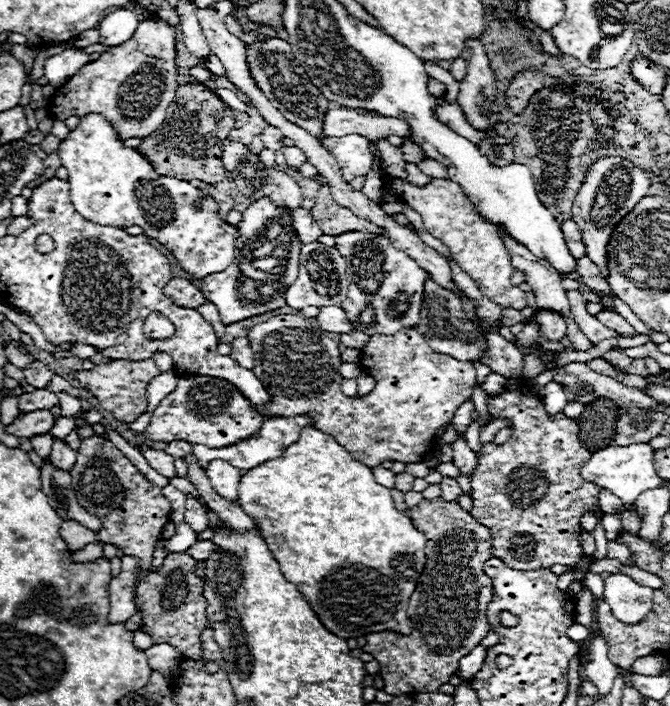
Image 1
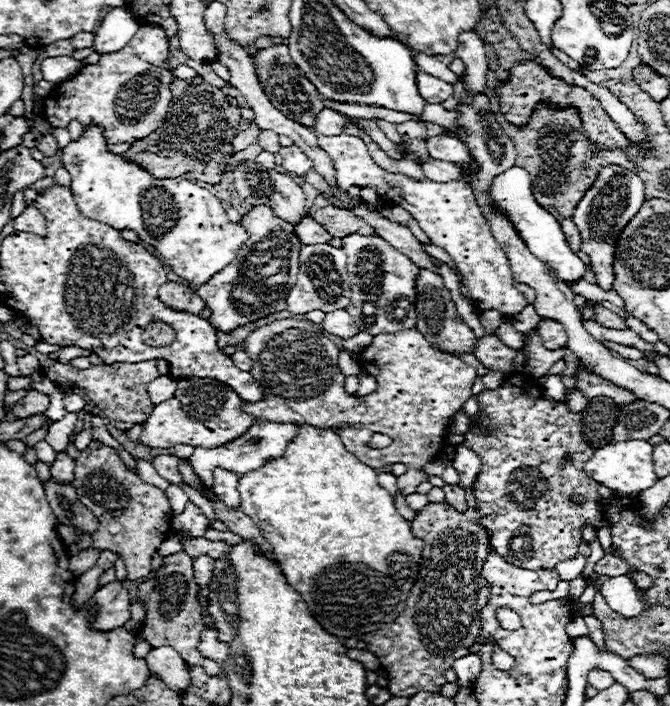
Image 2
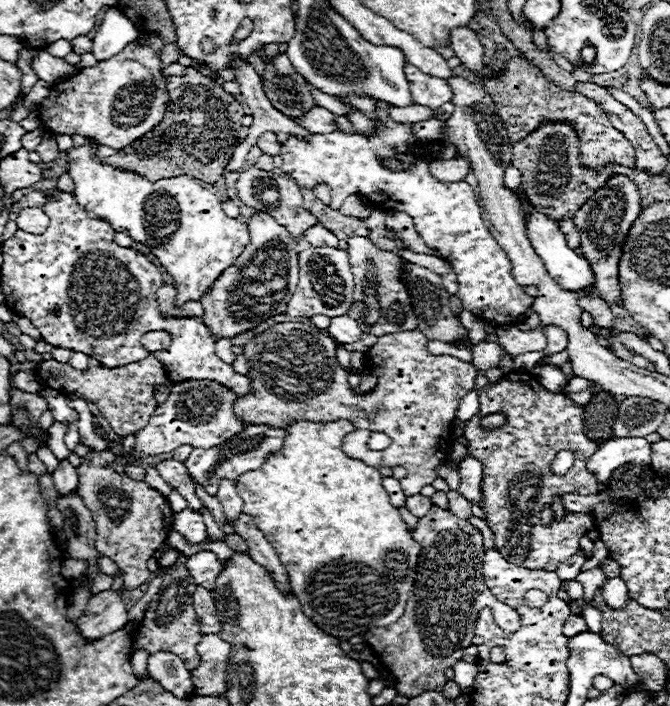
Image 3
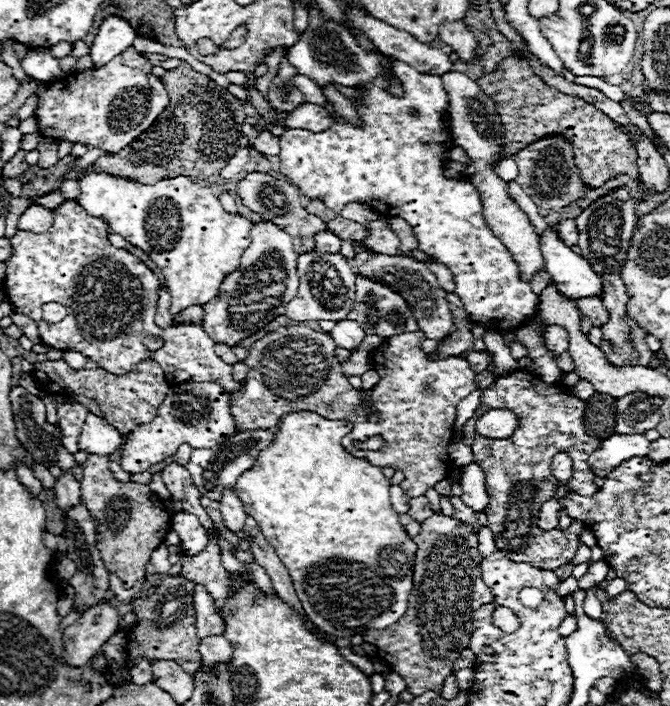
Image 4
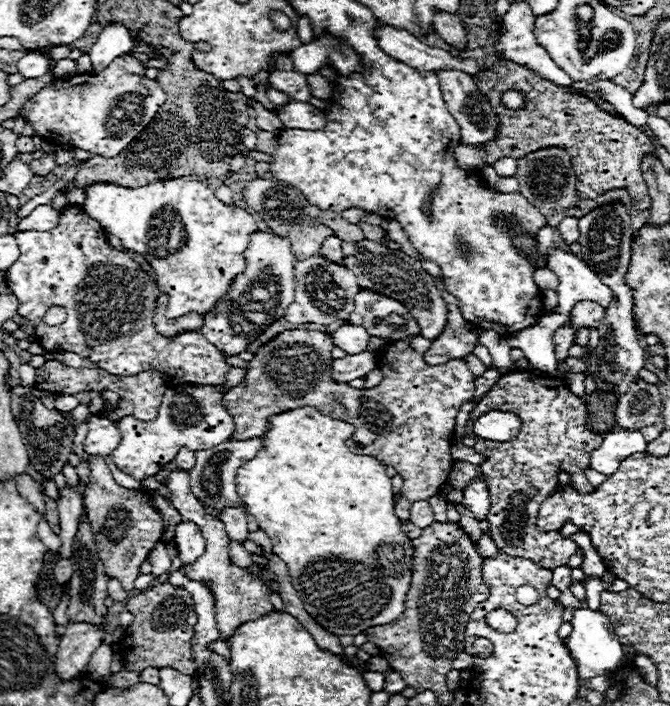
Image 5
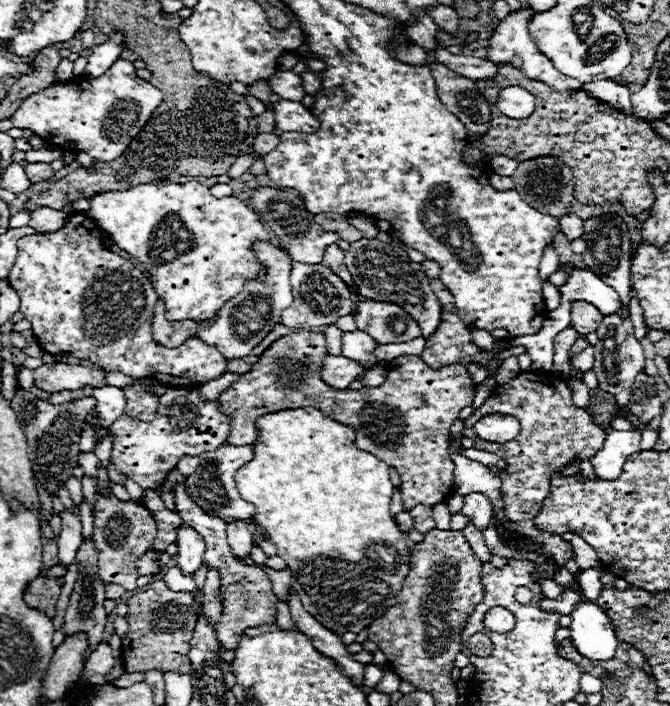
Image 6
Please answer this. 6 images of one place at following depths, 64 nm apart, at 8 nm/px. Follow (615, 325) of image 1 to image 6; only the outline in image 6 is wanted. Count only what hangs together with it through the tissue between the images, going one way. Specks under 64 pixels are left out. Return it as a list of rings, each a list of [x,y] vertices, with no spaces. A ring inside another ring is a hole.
[[[582,300],[572,302],[570,312],[572,312],[572,328],[576,328],[576,332],[582,336],[588,332],[594,332],[604,318],[596,306]]]

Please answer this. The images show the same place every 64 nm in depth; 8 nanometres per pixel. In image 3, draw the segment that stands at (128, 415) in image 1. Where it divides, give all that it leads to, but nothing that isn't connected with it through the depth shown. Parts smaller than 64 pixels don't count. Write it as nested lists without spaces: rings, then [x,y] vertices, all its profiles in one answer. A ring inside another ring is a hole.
[[[148,356],[136,364],[128,364],[124,368],[88,368],[88,370],[76,370],[70,364],[48,360],[36,364],[36,378],[40,380],[42,386],[48,386],[52,390],[64,392],[64,394],[78,394],[98,406],[102,416],[108,420],[110,428],[118,436],[128,436],[138,432],[148,420],[152,418],[158,402],[156,402],[156,390],[154,386],[164,386],[168,382],[162,364],[154,358]],[[122,426],[140,426],[140,428],[122,428]]]

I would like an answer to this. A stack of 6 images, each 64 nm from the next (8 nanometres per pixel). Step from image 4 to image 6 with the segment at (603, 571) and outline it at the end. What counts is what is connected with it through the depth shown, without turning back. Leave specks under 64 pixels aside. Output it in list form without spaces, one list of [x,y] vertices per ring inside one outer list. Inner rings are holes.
[[[574,536],[570,544],[572,544],[572,548],[574,548],[574,558],[576,558],[576,562],[578,562],[578,566],[580,566],[582,570],[600,564],[600,558],[598,558],[596,552],[590,548],[590,544],[586,544],[586,542],[580,540],[578,536]]]

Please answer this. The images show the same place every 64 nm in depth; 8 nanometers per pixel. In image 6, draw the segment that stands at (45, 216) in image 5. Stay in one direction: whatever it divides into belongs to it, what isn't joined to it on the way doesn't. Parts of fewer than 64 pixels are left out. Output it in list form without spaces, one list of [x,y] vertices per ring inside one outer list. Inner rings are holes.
[[[40,208],[32,214],[30,218],[30,226],[40,230],[40,232],[56,232],[66,224],[68,214],[62,210],[52,210],[52,208]]]

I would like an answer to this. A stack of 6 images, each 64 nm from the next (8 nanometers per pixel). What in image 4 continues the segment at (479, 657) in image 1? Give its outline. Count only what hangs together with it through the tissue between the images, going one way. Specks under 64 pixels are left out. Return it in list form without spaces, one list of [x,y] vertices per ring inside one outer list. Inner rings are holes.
[[[462,668],[456,672],[456,680],[458,680],[458,686],[460,690],[468,690],[474,682],[474,670],[472,668]]]

